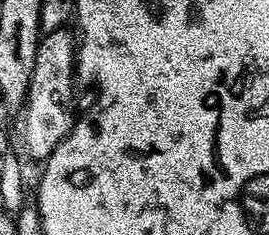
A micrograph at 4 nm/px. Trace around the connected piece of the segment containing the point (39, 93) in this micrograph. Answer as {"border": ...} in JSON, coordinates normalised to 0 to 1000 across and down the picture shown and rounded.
{"border":[[[260,128],[171,136],[145,170],[138,264],[123,277],[123,328],[108,345],[100,421],[86,434],[86,545],[71,557],[71,609],[86,621],[82,655],[115,677],[167,685],[212,634],[212,617],[264,557],[283,515],[283,485],[264,481],[264,383],[286,370],[279,332],[279,243],[286,166]]]}

